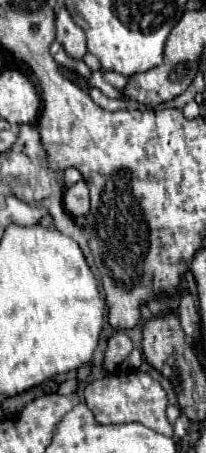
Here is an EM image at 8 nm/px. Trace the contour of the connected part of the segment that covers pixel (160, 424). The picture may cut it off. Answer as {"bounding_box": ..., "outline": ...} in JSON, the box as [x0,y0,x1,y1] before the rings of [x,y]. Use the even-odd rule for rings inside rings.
{"bounding_box":[85,371,173,437],"outline":[[[143,371],[133,373],[121,373],[121,375],[105,375],[99,381],[93,381],[85,387],[85,403],[95,413],[97,423],[131,423],[131,421],[143,421],[145,427],[163,433],[167,437],[173,437],[173,425],[165,417],[167,407],[167,395],[159,381],[155,381],[151,375]]]}

